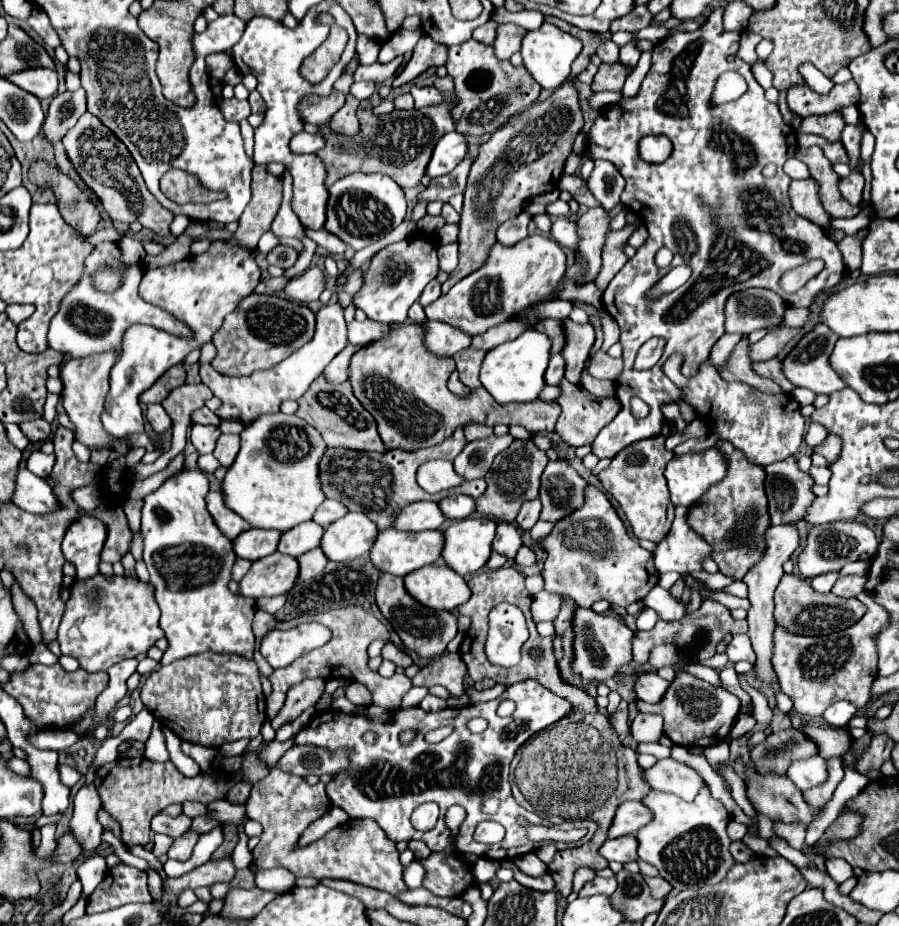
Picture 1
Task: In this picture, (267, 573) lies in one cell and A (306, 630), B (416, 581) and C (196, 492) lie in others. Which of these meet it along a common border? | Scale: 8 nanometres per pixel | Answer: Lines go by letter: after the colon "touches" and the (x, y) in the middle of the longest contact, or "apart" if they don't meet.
A: apart
B: apart
C: touches (247, 596)

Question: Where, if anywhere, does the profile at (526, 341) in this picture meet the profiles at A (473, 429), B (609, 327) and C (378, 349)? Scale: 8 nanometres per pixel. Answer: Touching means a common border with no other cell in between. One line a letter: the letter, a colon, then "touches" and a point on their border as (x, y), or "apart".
A: apart
B: apart
C: touches (505, 403)

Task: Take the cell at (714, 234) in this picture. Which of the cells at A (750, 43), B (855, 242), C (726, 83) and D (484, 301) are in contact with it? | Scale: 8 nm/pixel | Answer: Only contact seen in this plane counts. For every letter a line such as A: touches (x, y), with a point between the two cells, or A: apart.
A: touches (737, 52)
B: touches (841, 255)
C: touches (732, 99)
D: touches (602, 299)

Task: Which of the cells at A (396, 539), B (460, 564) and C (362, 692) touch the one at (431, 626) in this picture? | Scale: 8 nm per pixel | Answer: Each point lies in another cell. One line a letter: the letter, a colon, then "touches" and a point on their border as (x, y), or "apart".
A: touches (391, 573)
B: apart
C: apart

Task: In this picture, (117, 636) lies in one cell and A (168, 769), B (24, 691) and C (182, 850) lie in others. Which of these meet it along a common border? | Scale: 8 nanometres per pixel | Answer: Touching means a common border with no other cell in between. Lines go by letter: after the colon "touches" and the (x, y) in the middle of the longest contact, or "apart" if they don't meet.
A: apart
B: touches (92, 673)
C: apart

